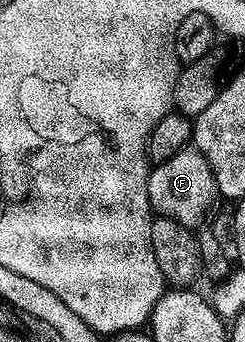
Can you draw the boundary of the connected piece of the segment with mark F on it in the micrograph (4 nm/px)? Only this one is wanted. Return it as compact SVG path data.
M194 146L182 148L173 154L173 158L169 158L169 162L154 165L147 173L147 189L151 207L159 216L168 216L192 230L199 228L208 219L217 204L213 170L209 170L209 162L205 162L203 155Z

